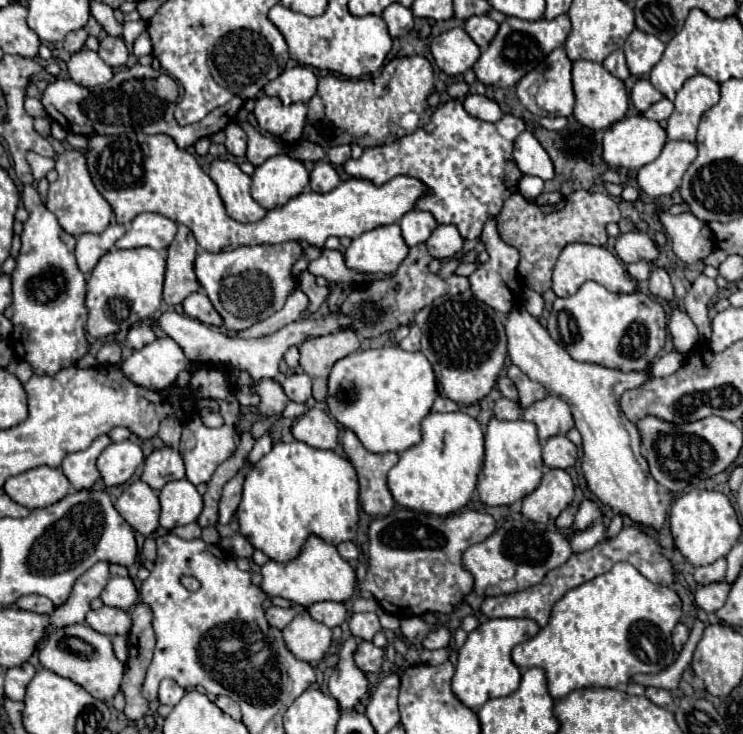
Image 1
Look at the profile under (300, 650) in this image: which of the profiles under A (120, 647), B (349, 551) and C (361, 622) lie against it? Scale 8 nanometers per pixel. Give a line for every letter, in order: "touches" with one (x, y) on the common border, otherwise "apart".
A: apart
B: apart
C: apart

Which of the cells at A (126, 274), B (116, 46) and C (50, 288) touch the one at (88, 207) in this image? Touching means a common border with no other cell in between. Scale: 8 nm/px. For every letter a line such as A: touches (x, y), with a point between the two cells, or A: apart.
A: apart
B: apart
C: touches (59, 223)

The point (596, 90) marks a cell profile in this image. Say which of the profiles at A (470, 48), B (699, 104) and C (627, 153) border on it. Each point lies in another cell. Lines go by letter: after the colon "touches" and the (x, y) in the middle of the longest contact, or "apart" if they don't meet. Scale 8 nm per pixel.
A: apart
B: apart
C: touches (614, 122)

